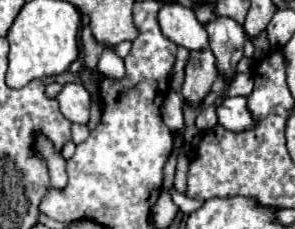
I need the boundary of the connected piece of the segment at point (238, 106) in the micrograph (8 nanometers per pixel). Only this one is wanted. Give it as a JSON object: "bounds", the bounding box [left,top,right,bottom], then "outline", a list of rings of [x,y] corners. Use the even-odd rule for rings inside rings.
{"bounds":[217,96,253,132],"outline":[[[231,96],[217,106],[217,118],[219,124],[225,126],[227,130],[241,132],[247,128],[253,128],[253,118],[247,110],[247,98],[245,96]]]}

